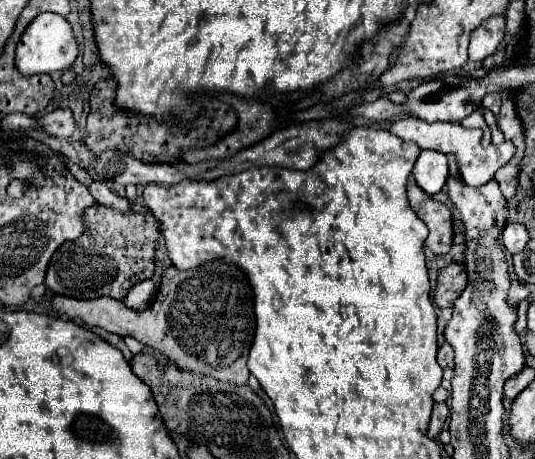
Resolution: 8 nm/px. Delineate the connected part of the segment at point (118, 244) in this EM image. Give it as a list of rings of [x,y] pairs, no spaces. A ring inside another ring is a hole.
[[[106,206],[90,208],[86,212],[86,234],[54,252],[44,284],[70,298],[112,296],[122,300],[132,284],[148,280],[154,270],[154,246],[162,232],[152,212],[138,206],[134,210],[134,214],[122,214]]]

